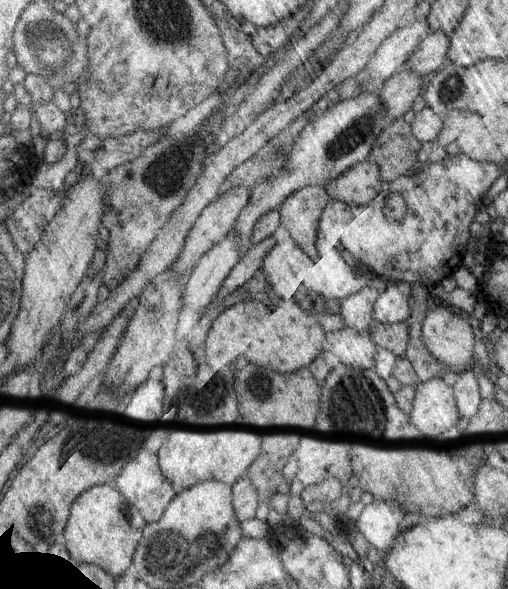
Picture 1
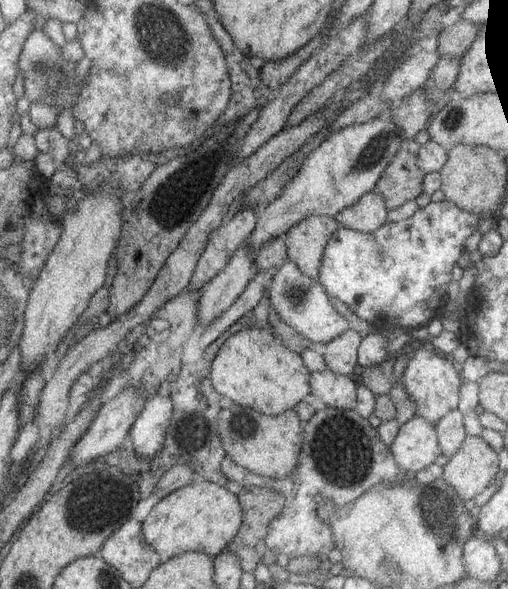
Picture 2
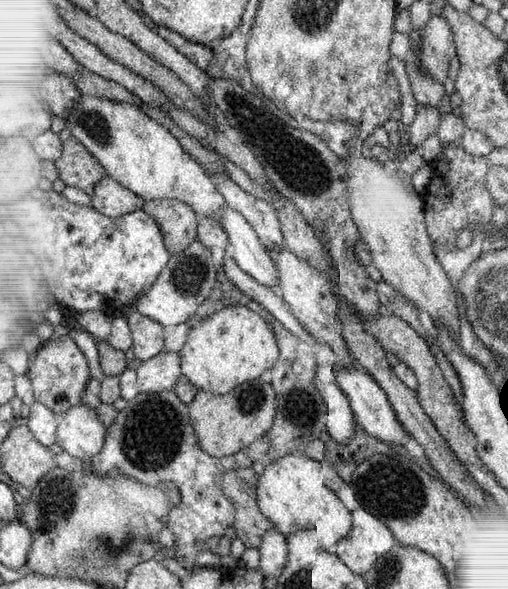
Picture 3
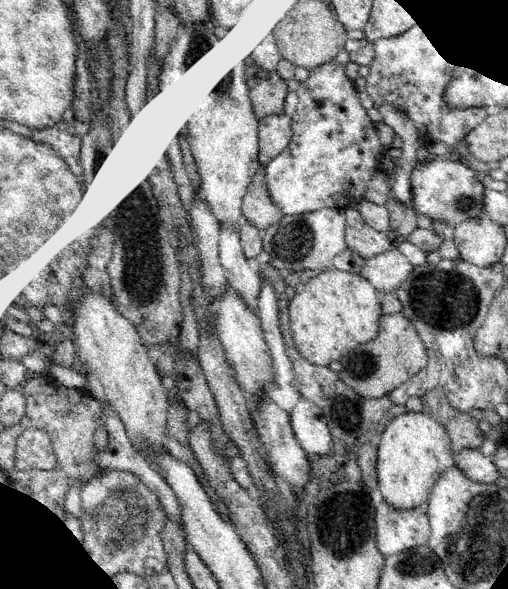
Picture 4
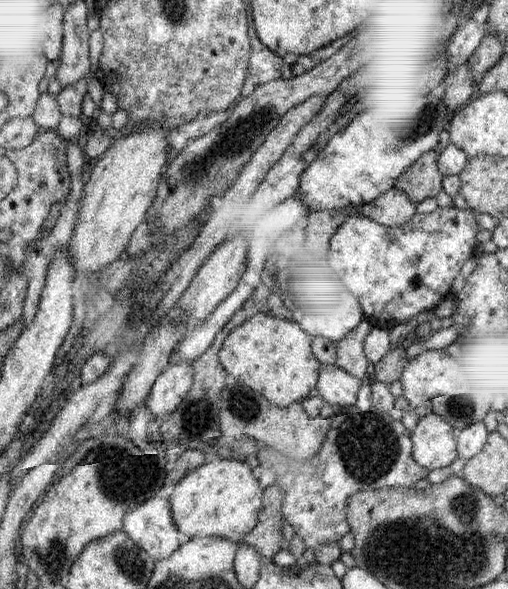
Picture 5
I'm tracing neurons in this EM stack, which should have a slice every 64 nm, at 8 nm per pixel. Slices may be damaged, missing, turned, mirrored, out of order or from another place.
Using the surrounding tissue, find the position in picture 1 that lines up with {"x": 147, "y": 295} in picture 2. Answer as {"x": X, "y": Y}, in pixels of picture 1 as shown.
{"x": 143, "y": 265}

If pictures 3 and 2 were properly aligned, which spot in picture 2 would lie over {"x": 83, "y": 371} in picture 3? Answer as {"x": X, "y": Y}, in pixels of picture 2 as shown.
{"x": 408, "y": 386}

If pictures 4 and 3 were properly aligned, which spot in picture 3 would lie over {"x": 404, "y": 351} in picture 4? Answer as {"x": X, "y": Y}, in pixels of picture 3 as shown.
{"x": 218, "y": 429}

